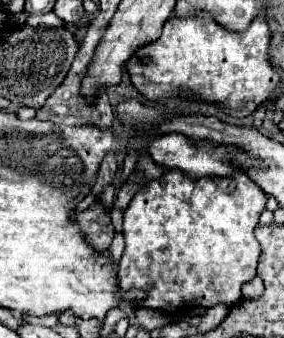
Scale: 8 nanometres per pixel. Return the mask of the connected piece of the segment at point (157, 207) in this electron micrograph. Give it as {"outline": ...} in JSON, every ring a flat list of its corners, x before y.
{"outline":[[167,169,159,179,151,181,149,185,145,185,133,197,131,211,127,207,127,211,123,213,125,251,123,251,123,257,119,261,119,269,117,269,119,289,123,293,135,291,135,289,145,291,145,299,137,301,139,307,149,307,149,309,157,309,157,311,165,311,165,313,177,313,177,311,181,311,181,307,183,309,193,309,193,307,215,307,217,303,229,303,229,305,239,303,241,301,241,287,243,287,243,283,247,283,247,281,251,281,255,277,257,261,259,261,259,255,261,255,261,247,259,247,259,241,255,239,253,231,255,231,257,223,259,223,259,215,265,209,265,203,267,203,267,195,263,193,263,189,257,183,253,183,247,177,247,173,243,173,243,171,237,171,231,177,203,177,203,179,191,181,183,171,179,171,179,169]]}

